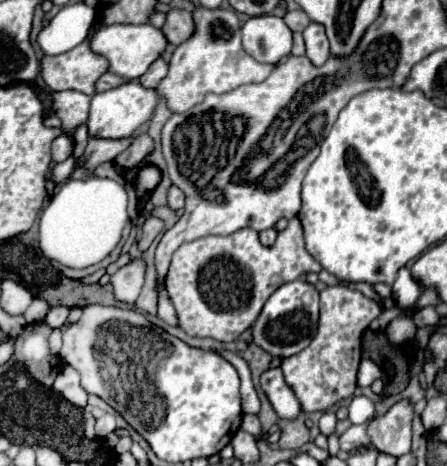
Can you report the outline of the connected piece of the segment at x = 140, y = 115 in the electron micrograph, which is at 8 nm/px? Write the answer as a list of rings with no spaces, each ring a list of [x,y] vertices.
[[[128,82],[120,88],[98,92],[92,96],[90,104],[90,118],[86,122],[88,134],[92,138],[130,138],[136,128],[140,128],[146,120],[152,118],[156,104],[158,104],[156,90],[142,88],[138,82]]]

